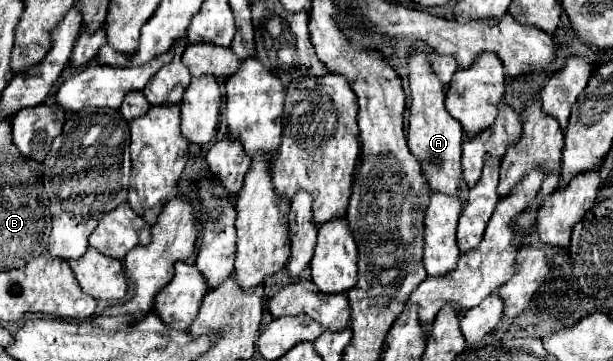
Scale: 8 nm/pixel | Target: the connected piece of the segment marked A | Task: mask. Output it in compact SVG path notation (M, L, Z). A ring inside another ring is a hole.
M426 53L408 55L410 61L410 119L408 119L408 147L412 155L422 163L422 173L430 183L432 191L442 191L448 195L456 195L458 183L462 179L460 153L462 153L462 127L444 107L444 89L440 79L430 67L430 57Z

